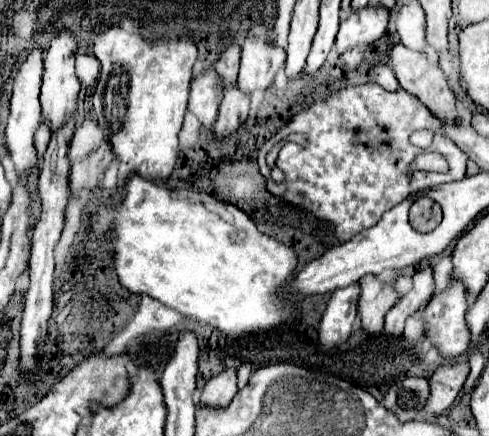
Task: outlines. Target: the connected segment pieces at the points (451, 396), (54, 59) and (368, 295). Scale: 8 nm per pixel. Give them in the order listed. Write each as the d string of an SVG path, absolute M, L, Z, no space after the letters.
M461 360L461 364L441 364L435 374L429 378L431 396L425 406L427 418L443 414L455 402L461 392L465 380L469 376L469 362Z
M61 28L55 32L51 46L45 54L45 72L43 72L43 86L41 86L41 106L43 116L51 120L51 132L55 132L63 120L71 118L75 112L75 100L79 94L79 80L75 76L75 54L77 54L77 38L71 28Z
M363 276L361 284L361 298L359 298L359 314L361 326L377 334L383 328L383 320L387 310L397 302L397 290L393 284L381 282L377 276Z

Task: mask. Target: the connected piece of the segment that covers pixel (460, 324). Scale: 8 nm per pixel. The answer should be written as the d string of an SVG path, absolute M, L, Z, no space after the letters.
M453 278L449 280L449 284L435 294L429 304L425 306L425 322L427 322L427 330L433 336L433 344L439 350L439 354L449 360L455 362L457 358L461 358L467 350L469 350L469 326L465 320L469 308L469 296L465 296L465 288L461 288L461 284L457 284Z

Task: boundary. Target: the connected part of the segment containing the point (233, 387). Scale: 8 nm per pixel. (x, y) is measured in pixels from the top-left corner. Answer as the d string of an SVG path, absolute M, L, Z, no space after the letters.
M225 368L217 376L209 378L203 394L201 394L201 404L205 406L227 406L233 396L237 394L237 368Z

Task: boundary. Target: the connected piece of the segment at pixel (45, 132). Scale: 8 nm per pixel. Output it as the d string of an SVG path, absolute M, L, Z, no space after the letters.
M45 120L41 122L41 128L37 128L37 136L35 136L35 144L37 144L37 162L41 162L41 156L47 150L47 142L49 142L49 124L45 124Z

